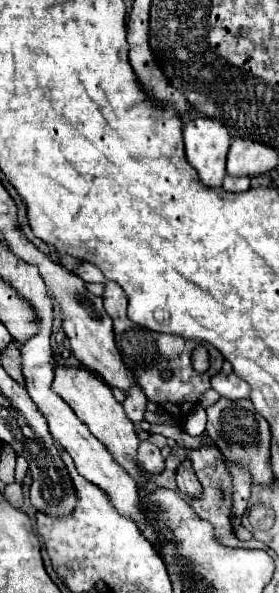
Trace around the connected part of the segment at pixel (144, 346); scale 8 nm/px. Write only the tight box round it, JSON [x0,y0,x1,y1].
[71,261,223,415]

